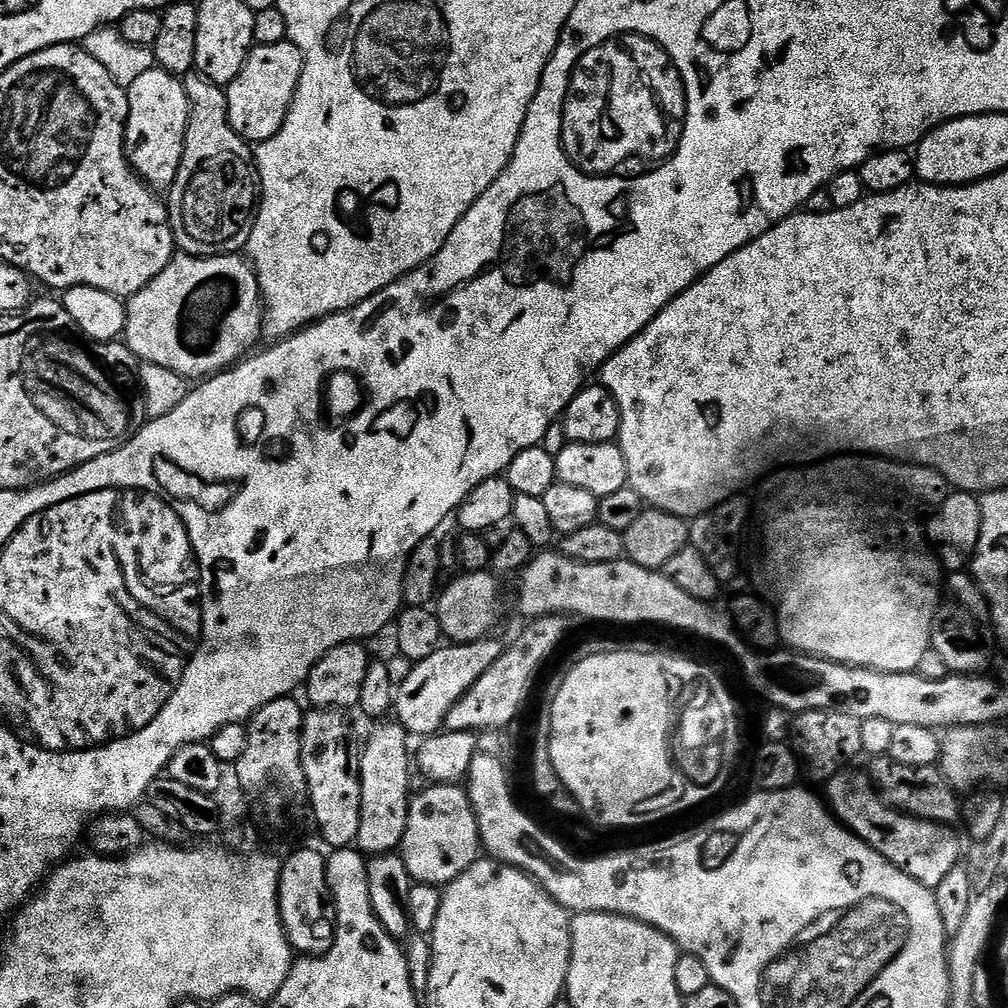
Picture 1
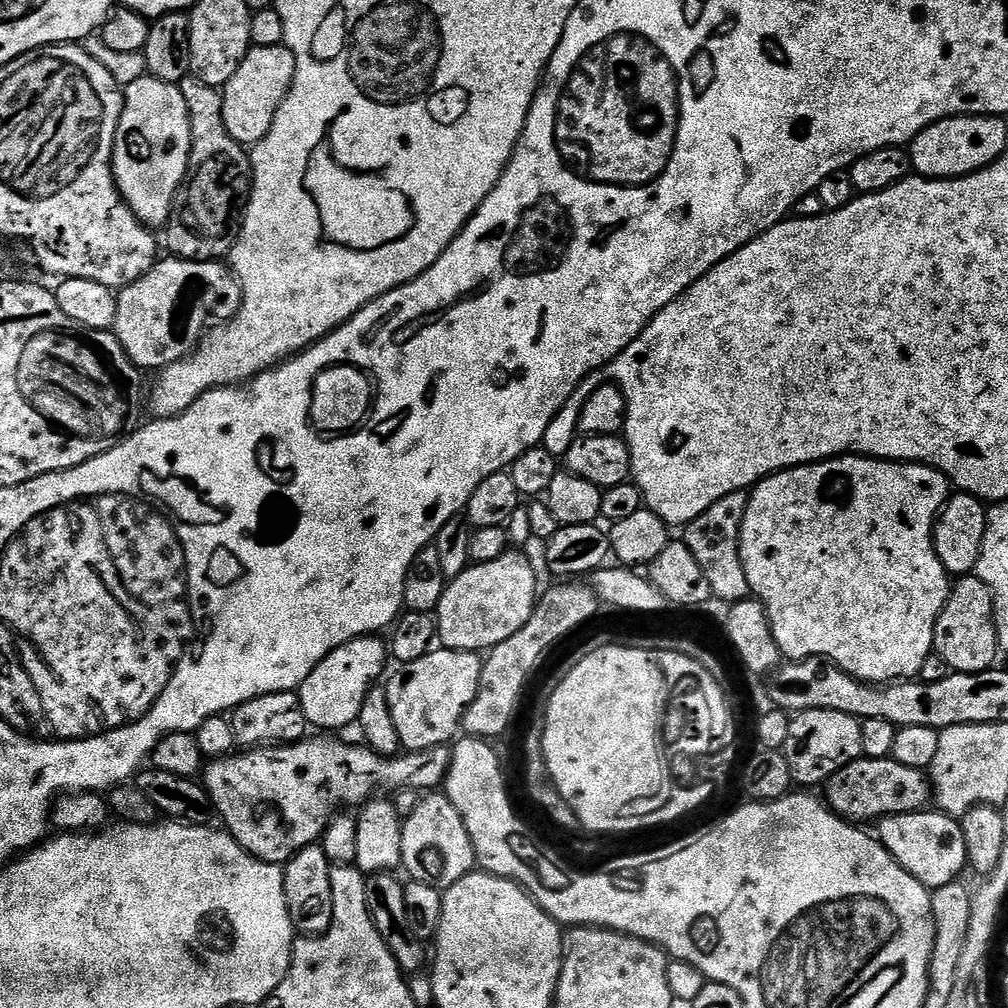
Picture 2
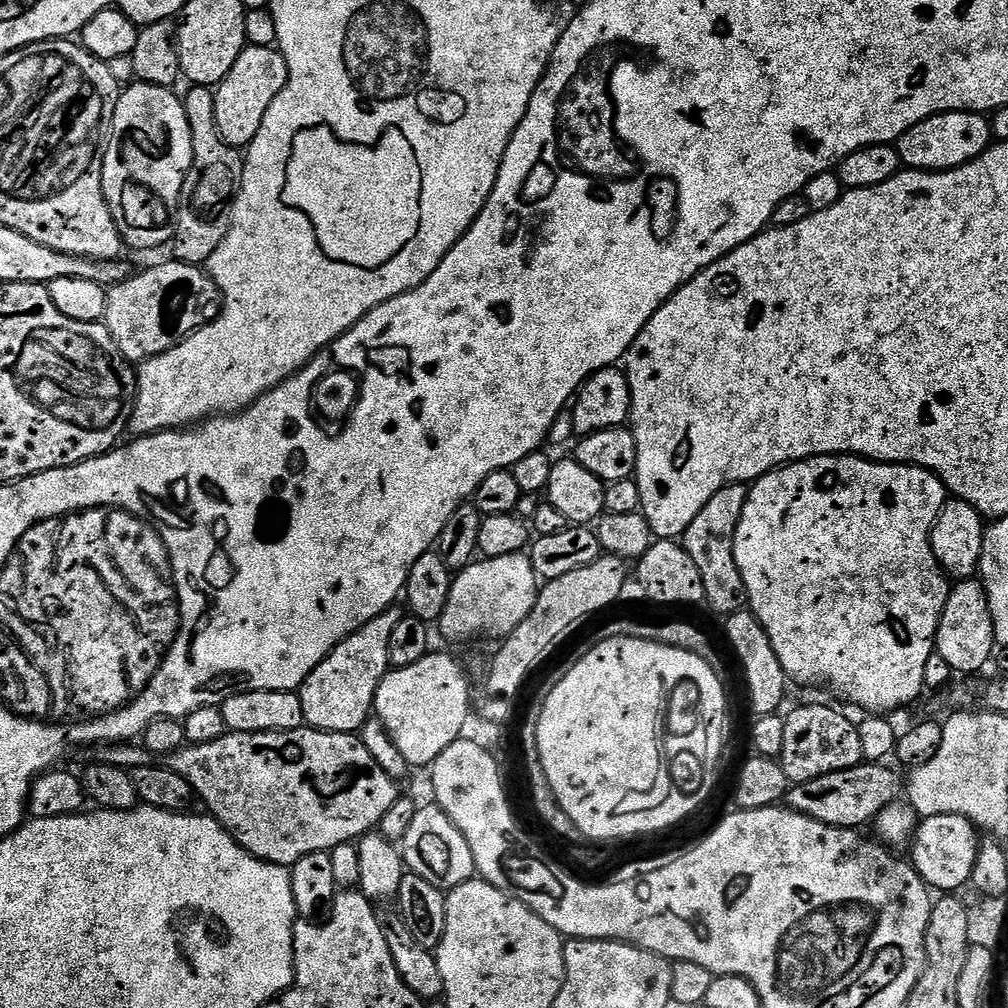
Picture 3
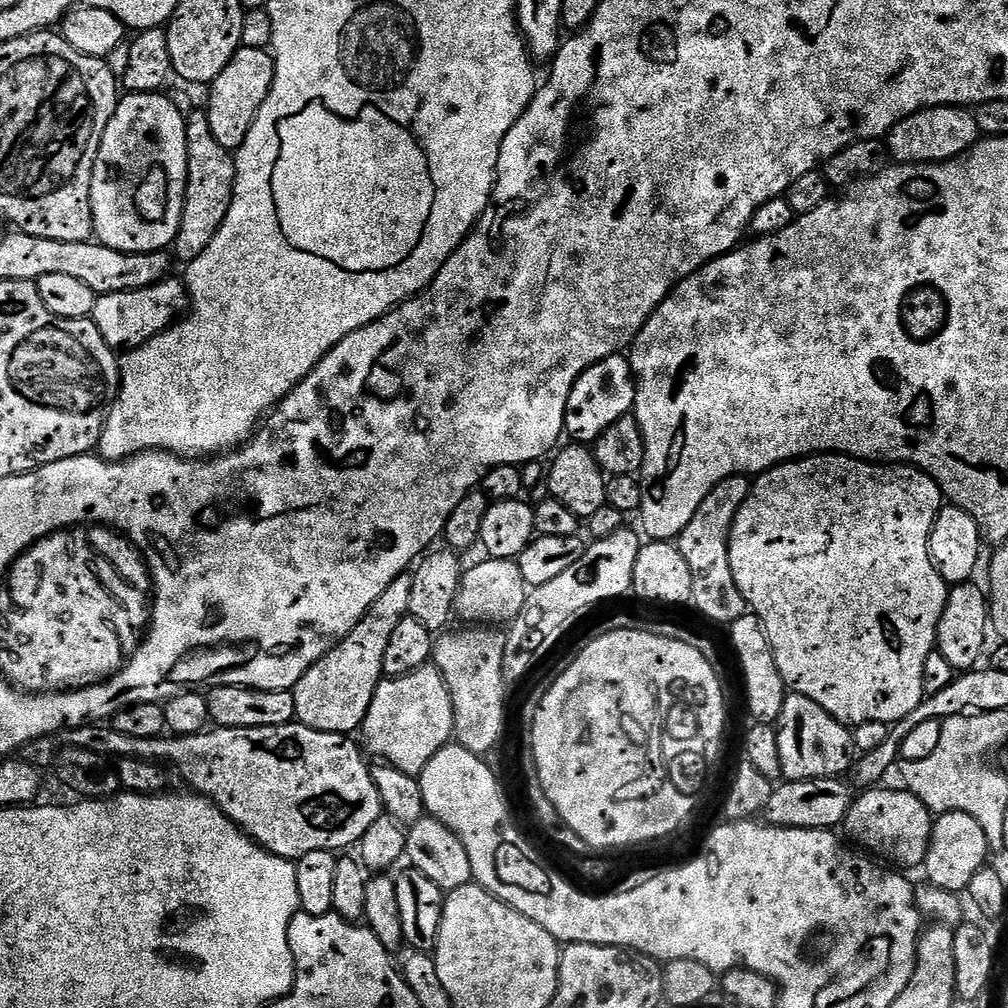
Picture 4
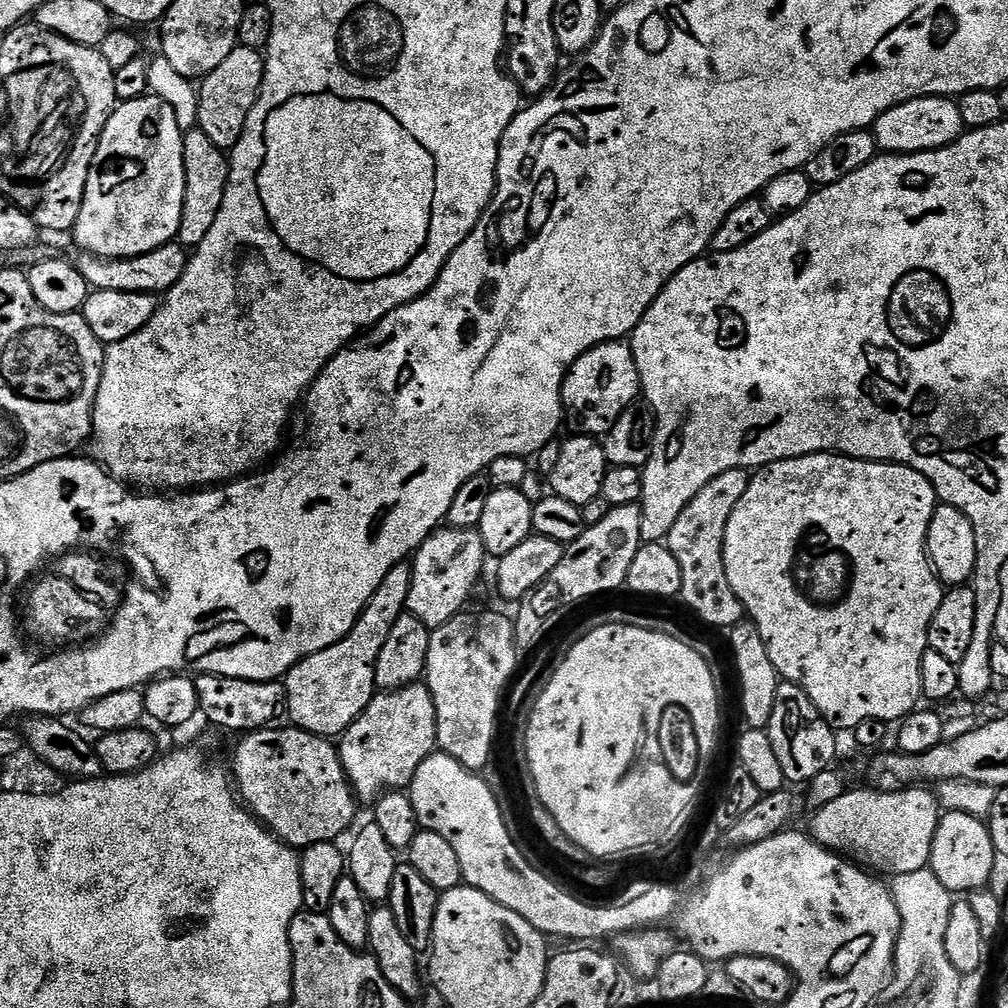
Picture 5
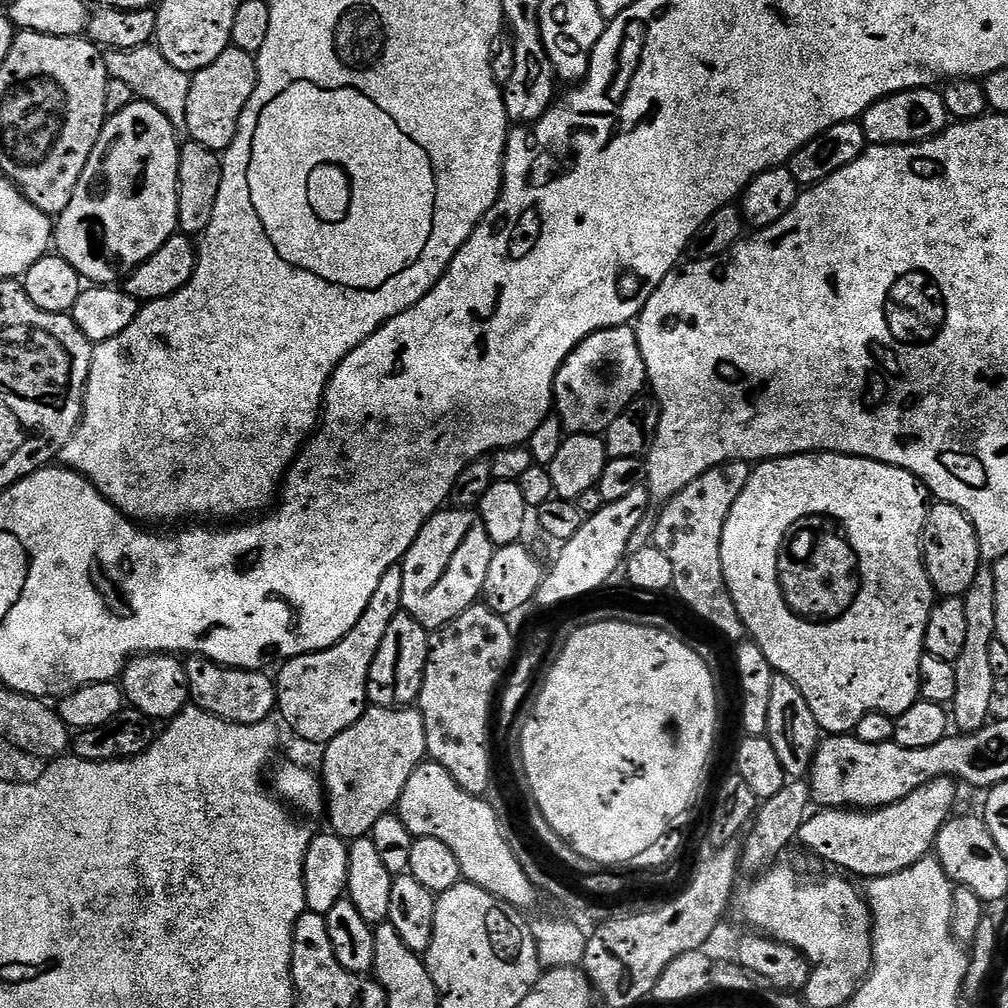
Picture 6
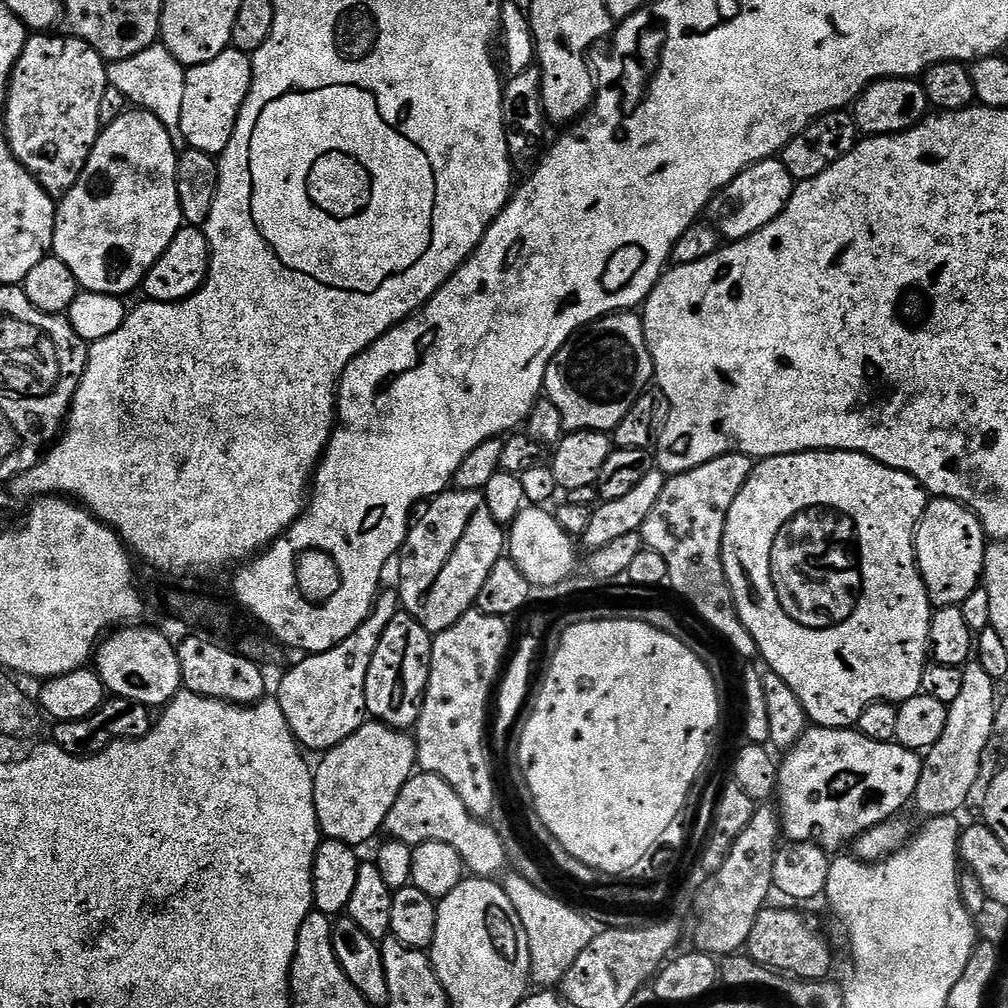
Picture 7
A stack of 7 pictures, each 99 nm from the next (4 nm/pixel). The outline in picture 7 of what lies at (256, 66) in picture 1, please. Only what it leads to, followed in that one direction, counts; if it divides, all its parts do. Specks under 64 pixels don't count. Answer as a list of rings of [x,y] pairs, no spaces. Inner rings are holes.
[[[230,46],[214,62],[202,62],[198,66],[187,69],[185,74],[185,93],[182,101],[181,130],[185,135],[188,148],[202,150],[217,158],[230,146],[230,138],[234,134],[234,126],[238,122],[238,114],[246,102],[252,89],[252,56],[239,52],[236,46]]]

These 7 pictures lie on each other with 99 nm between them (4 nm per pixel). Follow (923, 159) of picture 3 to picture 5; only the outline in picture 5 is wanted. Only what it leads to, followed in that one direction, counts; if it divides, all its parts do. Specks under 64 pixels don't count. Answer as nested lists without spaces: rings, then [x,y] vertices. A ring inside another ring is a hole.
[[[946,96],[914,98],[894,106],[880,115],[870,129],[876,137],[876,147],[884,154],[909,156],[911,152],[929,152],[946,146],[963,136],[966,129],[962,122],[959,103]]]

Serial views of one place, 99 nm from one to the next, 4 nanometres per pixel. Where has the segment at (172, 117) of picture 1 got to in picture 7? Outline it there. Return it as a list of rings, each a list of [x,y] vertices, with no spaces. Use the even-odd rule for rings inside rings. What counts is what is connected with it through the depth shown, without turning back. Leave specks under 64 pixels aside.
[[[125,110],[118,122],[102,129],[78,182],[59,201],[52,239],[52,252],[74,274],[83,291],[127,297],[127,292],[143,285],[154,262],[174,242],[174,234],[184,224],[178,202],[177,159],[170,134],[148,111]]]

